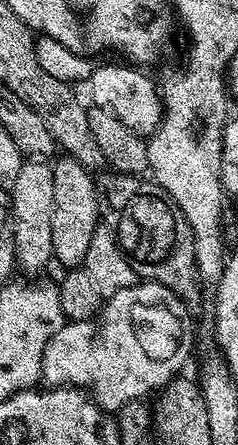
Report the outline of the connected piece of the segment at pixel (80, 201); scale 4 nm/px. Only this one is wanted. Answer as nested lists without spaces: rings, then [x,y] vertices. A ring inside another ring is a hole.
[[[61,156],[58,162],[52,163],[53,179],[55,180],[55,200],[53,201],[53,207],[51,208],[51,248],[53,249],[53,257],[56,265],[61,265],[61,268],[81,268],[84,267],[85,257],[87,256],[87,247],[91,244],[91,236],[95,234],[95,228],[99,224],[99,186],[95,181],[93,183],[94,175],[86,169],[85,166],[79,164],[79,160],[68,156]]]

